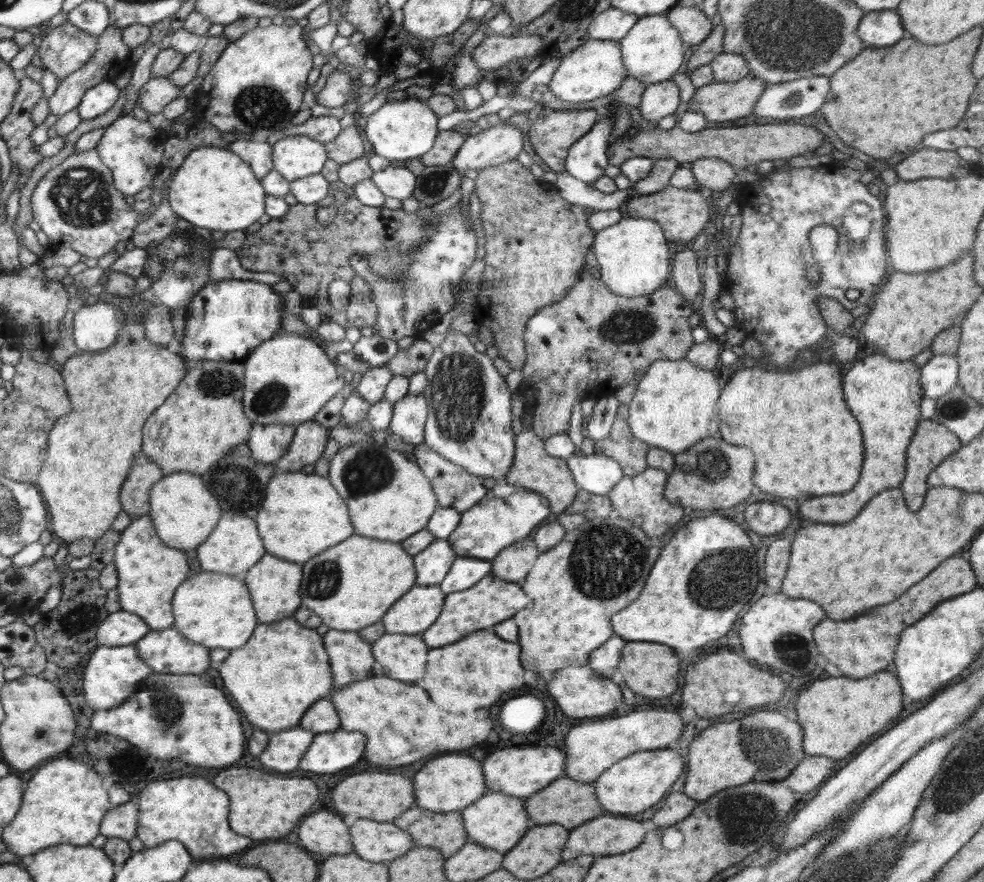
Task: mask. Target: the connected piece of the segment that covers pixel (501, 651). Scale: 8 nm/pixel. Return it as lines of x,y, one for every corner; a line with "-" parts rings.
492,630
473,632
468,635
468,640
464,638
450,646
430,650
426,676
424,676
424,680
428,680
428,684
432,684
432,688
426,686
428,696
434,698
434,704
438,704
442,710
446,708
446,712
448,710
466,712
466,710
484,708
484,706
494,704
506,690
524,686
524,668
520,664
520,646
494,636

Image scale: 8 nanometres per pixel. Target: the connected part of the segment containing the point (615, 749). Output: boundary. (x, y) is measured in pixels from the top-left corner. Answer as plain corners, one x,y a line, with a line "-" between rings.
656,708
656,710
630,710
626,715
594,720
580,724
568,732
564,738
566,762
564,776
578,782
593,783
605,770
615,762
634,754
639,750
654,750
668,747
670,742
680,738
684,724
677,711

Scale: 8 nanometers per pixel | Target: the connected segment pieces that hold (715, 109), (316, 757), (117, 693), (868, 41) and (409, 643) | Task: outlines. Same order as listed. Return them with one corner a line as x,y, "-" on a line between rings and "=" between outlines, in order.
758,78
726,83
714,82
696,89
688,110
700,112
708,122
736,121
748,118
769,84
=
335,730
324,734
316,734
312,750
308,750
308,758
300,762
302,770
316,774
338,772
346,766
356,764
362,758
366,746
366,738
360,732
=
99,645
91,654
84,671
84,696
90,708
106,710
122,705
124,700
134,695
141,688
144,678
147,678
154,670
145,663
139,654
137,646
102,646
=
881,10
866,13
859,22
857,33
865,47
892,46
902,38
904,30
896,12
=
385,632
371,646
376,665
390,678
416,682
424,676
428,645
420,634
410,636

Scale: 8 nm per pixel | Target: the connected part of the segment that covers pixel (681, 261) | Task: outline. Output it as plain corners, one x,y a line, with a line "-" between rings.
690,249
674,252
672,262
672,280
676,284
677,291
693,301
700,288
703,287
703,279
696,269
697,254

